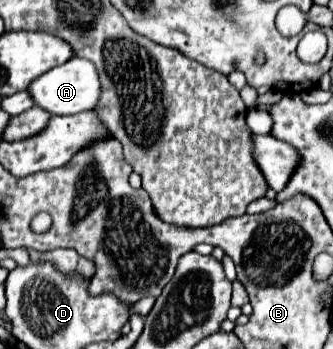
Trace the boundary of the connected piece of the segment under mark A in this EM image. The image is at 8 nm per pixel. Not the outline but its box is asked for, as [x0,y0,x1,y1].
[27,57,101,115]

